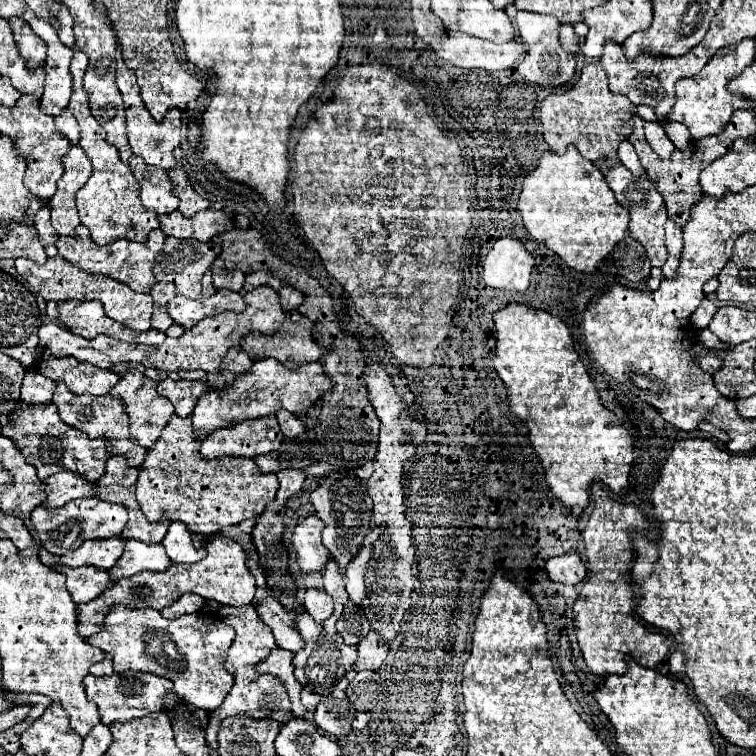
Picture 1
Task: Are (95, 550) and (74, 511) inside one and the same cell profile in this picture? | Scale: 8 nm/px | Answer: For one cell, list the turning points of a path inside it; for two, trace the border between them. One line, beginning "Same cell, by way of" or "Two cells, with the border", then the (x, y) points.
Two cells, with the border (40, 547), (49, 551), (52, 555), (62, 556), (79, 549), (80, 545), (84, 544), (84, 541), (111, 540), (112, 537), (121, 536)

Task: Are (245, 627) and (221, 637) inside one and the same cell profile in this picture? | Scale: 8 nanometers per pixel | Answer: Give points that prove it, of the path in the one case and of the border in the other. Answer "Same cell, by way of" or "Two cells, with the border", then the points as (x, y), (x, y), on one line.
Two cells, with the border (230, 691), (234, 686), (235, 679), (225, 668), (225, 662), (227, 661), (228, 651), (234, 642), (235, 631), (224, 620), (215, 616), (214, 612)

